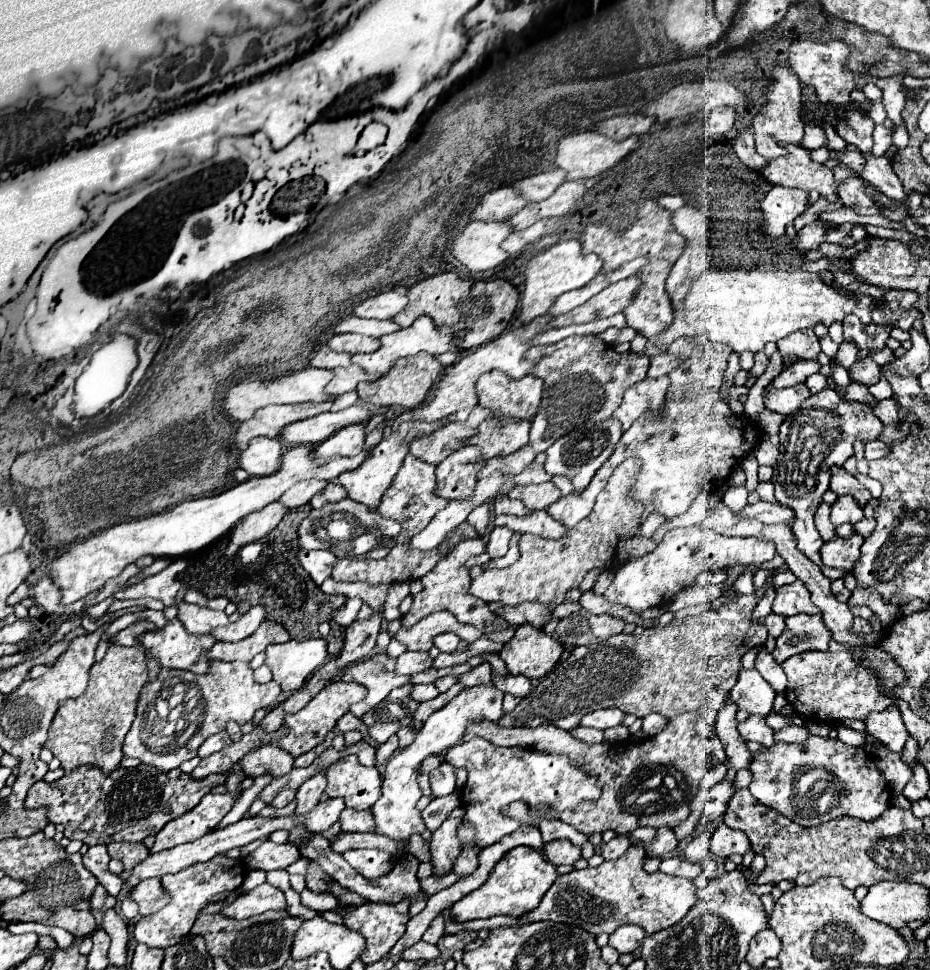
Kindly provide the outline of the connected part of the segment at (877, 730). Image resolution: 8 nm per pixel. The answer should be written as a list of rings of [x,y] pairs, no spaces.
[[[890,704],[882,712],[870,712],[864,718],[864,724],[866,724],[866,732],[870,736],[874,736],[878,742],[882,742],[884,746],[888,746],[892,752],[900,752],[904,742],[910,736],[906,732],[906,726],[902,724],[902,716],[894,704]]]

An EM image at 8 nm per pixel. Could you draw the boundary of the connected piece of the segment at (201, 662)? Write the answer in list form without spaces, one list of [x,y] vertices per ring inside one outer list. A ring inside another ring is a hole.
[[[172,618],[164,628],[142,634],[138,642],[162,668],[182,668],[194,674],[206,674],[206,650],[210,650],[216,640],[210,634],[188,634],[182,622],[178,618]]]

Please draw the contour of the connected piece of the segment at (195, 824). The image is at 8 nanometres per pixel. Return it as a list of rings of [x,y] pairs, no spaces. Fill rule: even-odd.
[[[234,766],[232,772],[234,774],[224,784],[228,788],[228,794],[206,794],[194,810],[168,822],[156,834],[156,842],[150,848],[150,854],[170,850],[170,848],[190,842],[190,840],[198,840],[198,836],[204,836],[206,832],[216,828],[218,822],[230,812],[230,808],[234,804],[234,794],[238,794],[238,786],[244,780],[242,768]]]

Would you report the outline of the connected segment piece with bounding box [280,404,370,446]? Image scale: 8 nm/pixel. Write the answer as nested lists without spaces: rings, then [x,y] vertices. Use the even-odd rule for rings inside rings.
[[[354,404],[340,412],[324,412],[306,420],[298,420],[294,424],[288,424],[282,428],[282,440],[286,444],[318,444],[330,438],[334,432],[350,426],[360,424],[368,420],[368,410],[364,410],[360,404]]]

